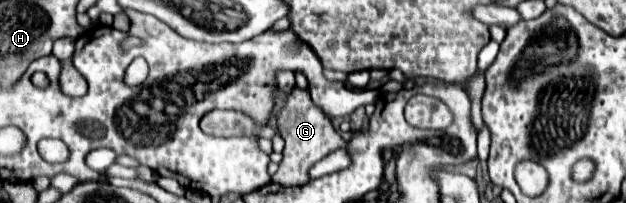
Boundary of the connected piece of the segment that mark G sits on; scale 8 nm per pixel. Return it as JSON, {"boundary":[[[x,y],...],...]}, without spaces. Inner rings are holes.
{"boundary":[[[300,88],[292,90],[286,106],[280,110],[278,130],[286,142],[286,146],[284,146],[284,160],[280,164],[280,170],[274,174],[272,180],[282,186],[304,186],[306,182],[310,182],[308,170],[318,160],[322,160],[326,154],[330,154],[336,148],[346,148],[346,140],[334,130],[330,118],[324,114],[324,110],[318,108],[312,102],[310,94]]]}

